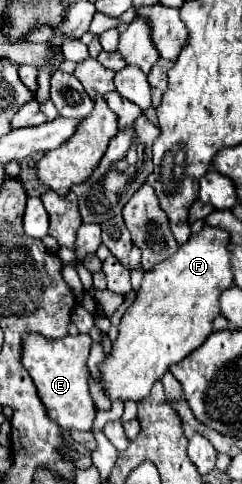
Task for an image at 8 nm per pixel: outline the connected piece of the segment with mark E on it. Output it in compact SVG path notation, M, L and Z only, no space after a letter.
M24 334L22 338L22 366L28 370L48 418L64 430L92 430L96 408L86 380L90 344L92 340L88 334L64 336L60 340L50 340L42 334Z

